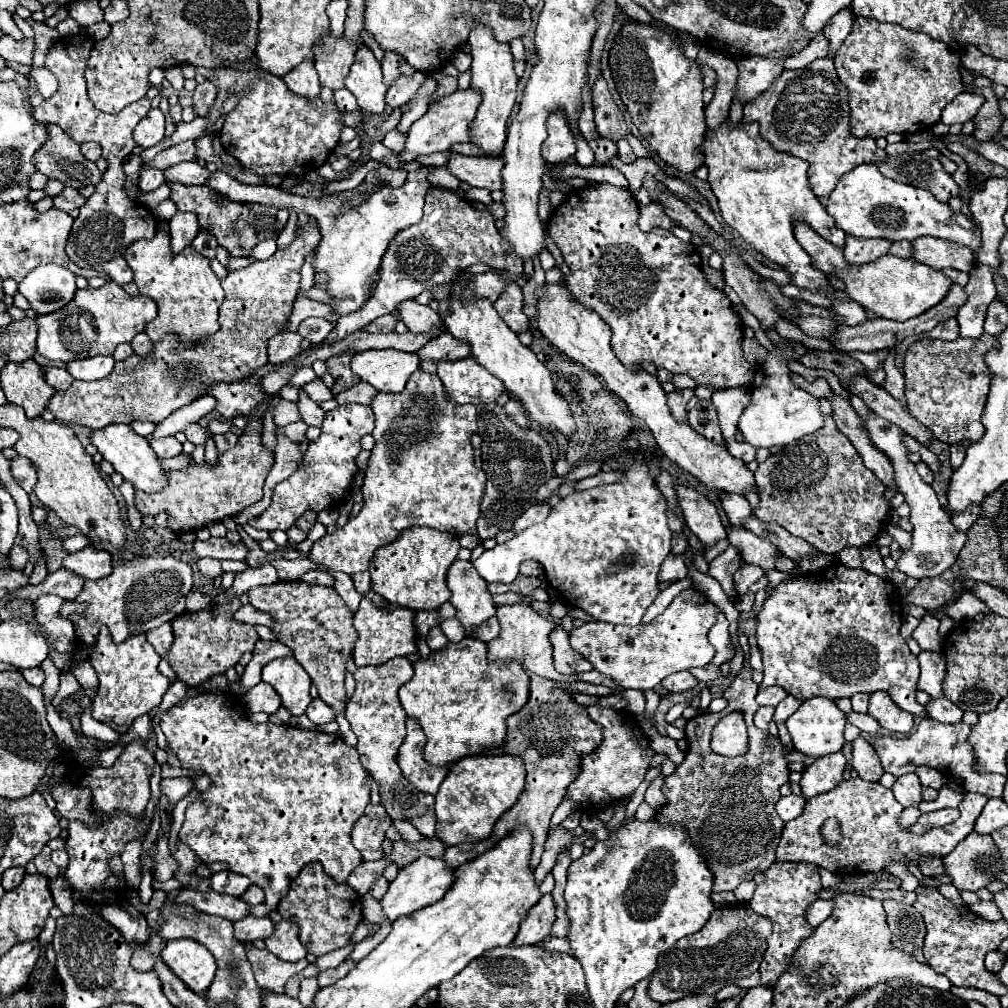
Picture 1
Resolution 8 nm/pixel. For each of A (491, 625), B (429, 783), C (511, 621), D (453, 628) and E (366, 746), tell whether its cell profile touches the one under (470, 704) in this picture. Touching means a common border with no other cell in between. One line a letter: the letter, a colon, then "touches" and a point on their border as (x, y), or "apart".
A: touches (479, 639)
B: touches (424, 744)
C: touches (504, 660)
D: touches (459, 641)
E: touches (399, 689)

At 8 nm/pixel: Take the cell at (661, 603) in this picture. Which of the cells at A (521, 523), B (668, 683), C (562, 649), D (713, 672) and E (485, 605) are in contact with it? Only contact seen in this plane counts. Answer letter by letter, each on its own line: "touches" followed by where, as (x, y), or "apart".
A: apart
B: apart
C: apart
D: apart
E: apart

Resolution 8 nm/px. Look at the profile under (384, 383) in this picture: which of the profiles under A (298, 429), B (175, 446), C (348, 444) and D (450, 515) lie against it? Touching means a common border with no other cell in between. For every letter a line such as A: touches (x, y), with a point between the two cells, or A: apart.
A: apart
B: apart
C: apart
D: touches (404, 386)

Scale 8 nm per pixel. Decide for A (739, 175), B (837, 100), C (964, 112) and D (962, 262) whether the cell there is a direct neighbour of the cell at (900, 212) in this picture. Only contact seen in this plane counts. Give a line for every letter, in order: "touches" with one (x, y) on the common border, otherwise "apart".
A: touches (834, 221)
B: touches (848, 172)
C: apart
D: touches (946, 240)

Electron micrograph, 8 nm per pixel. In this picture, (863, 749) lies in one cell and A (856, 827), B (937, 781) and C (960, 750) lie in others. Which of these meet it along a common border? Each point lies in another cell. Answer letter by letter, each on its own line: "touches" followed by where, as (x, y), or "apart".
A: touches (867, 780)
B: apart
C: touches (878, 758)

